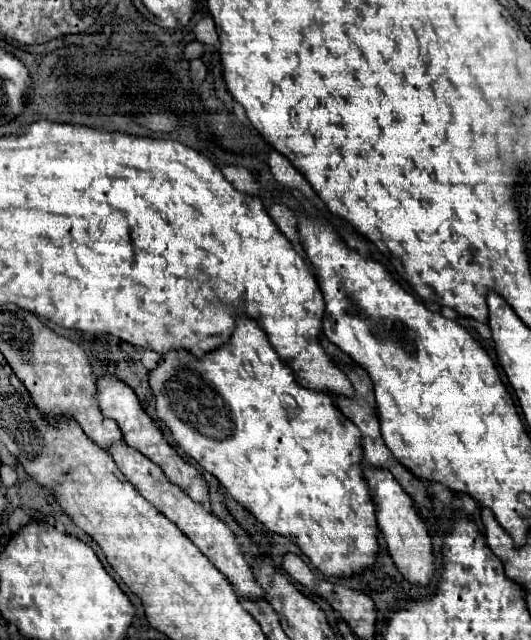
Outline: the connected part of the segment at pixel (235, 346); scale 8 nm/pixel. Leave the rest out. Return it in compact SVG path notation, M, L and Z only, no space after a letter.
M244 315L238 317L236 329L234 329L234 335L230 337L230 341L226 345L222 345L220 349L204 355L202 361L192 357L188 351L172 351L172 353L162 355L162 361L150 373L150 387L156 397L156 413L170 427L172 437L180 445L180 449L186 455L190 455L192 459L196 459L200 463L200 467L204 467L208 473L212 473L228 489L228 493L240 505L244 505L264 527L268 527L272 533L292 539L292 543L296 543L302 549L302 553L312 561L312 565L318 571L322 571L328 577L344 579L344 577L352 577L352 575L358 575L358 573L370 569L376 563L376 557L378 557L376 507L374 507L374 501L372 501L372 495L368 491L368 483L366 483L366 477L362 471L364 455L362 455L360 429L340 413L340 409L334 405L330 395L304 389L302 385L296 383L292 369L288 369L288 365L284 365L276 357L276 351L270 347L264 331L260 331L260 327L256 327L256 321L252 321Z

